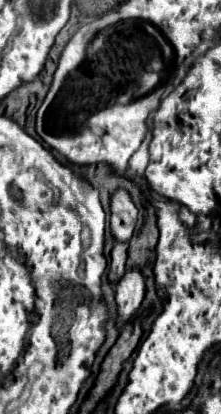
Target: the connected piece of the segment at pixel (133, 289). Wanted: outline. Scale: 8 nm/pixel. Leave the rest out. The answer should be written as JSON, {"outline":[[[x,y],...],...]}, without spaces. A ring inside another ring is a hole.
{"outline":[[[138,266],[128,268],[124,278],[120,278],[116,284],[116,304],[120,322],[132,318],[138,312],[144,294],[146,294],[146,276],[142,274],[142,270],[138,270]]]}

